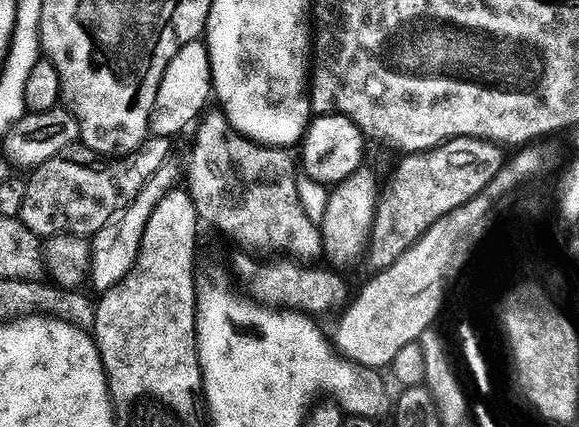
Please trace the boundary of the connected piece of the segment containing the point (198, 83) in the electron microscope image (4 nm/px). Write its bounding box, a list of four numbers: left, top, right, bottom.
[150,40,213,137]

